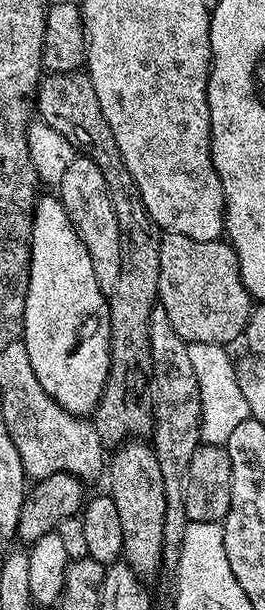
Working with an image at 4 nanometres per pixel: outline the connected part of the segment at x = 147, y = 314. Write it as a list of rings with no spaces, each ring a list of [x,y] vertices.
[[[54,72],[48,73],[46,77],[40,81],[39,89],[37,91],[37,114],[38,117],[39,114],[43,117],[43,119],[41,119],[42,125],[55,129],[57,133],[60,133],[61,136],[65,138],[65,140],[72,143],[76,151],[82,152],[88,158],[92,158],[97,164],[97,168],[101,168],[101,176],[105,176],[105,184],[107,185],[107,191],[109,192],[109,200],[113,204],[113,216],[117,216],[117,228],[119,229],[119,235],[121,236],[121,248],[123,249],[123,255],[121,256],[121,277],[117,279],[117,284],[114,286],[111,295],[109,295],[109,305],[111,307],[111,367],[109,368],[109,376],[107,377],[107,383],[103,389],[103,395],[101,396],[99,405],[95,407],[93,421],[95,423],[95,427],[97,428],[99,441],[103,443],[104,447],[118,448],[125,442],[139,440],[144,436],[150,435],[155,424],[155,395],[153,393],[153,379],[151,377],[153,360],[151,359],[151,348],[149,346],[149,322],[151,320],[151,313],[155,311],[156,305],[159,302],[159,277],[161,276],[161,231],[159,227],[155,225],[154,220],[152,220],[149,216],[149,212],[141,200],[141,192],[137,188],[137,184],[133,180],[133,176],[129,176],[129,168],[125,168],[125,160],[121,160],[121,152],[115,143],[115,137],[111,131],[111,125],[107,123],[105,116],[101,112],[101,104],[97,100],[97,92],[91,83],[90,74],[86,72],[72,72],[70,74],[56,74]]]

